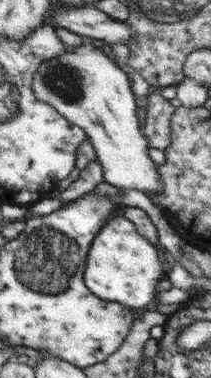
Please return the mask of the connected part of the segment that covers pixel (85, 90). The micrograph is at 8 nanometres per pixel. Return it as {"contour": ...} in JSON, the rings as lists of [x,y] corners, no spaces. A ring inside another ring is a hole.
{"contour":[[[84,37],[80,46],[68,47],[61,57],[41,63],[33,79],[33,93],[85,130],[101,164],[105,182],[121,190],[133,189],[148,196],[157,195],[164,189],[161,174],[157,173],[157,167],[147,153],[150,143],[139,127],[137,101],[129,79],[102,48],[92,45],[89,38]]]}

